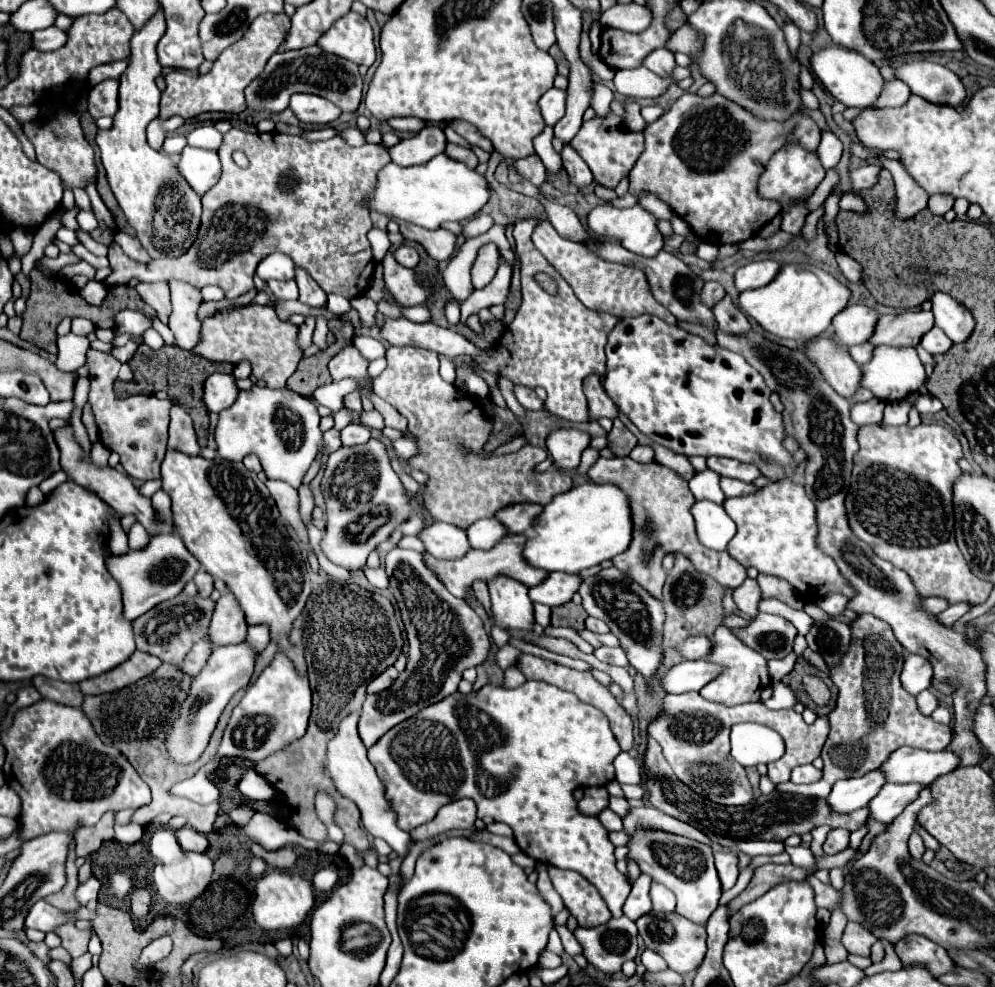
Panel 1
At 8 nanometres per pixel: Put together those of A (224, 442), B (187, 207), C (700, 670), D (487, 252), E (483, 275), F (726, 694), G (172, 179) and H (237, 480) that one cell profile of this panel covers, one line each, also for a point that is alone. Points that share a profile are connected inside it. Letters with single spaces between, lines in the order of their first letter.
A
B G
C
D E
F
H

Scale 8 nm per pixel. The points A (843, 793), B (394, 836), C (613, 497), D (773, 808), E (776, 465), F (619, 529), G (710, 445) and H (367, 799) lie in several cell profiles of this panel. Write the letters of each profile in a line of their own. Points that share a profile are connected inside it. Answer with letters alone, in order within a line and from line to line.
A
B H
C F
D
E G

